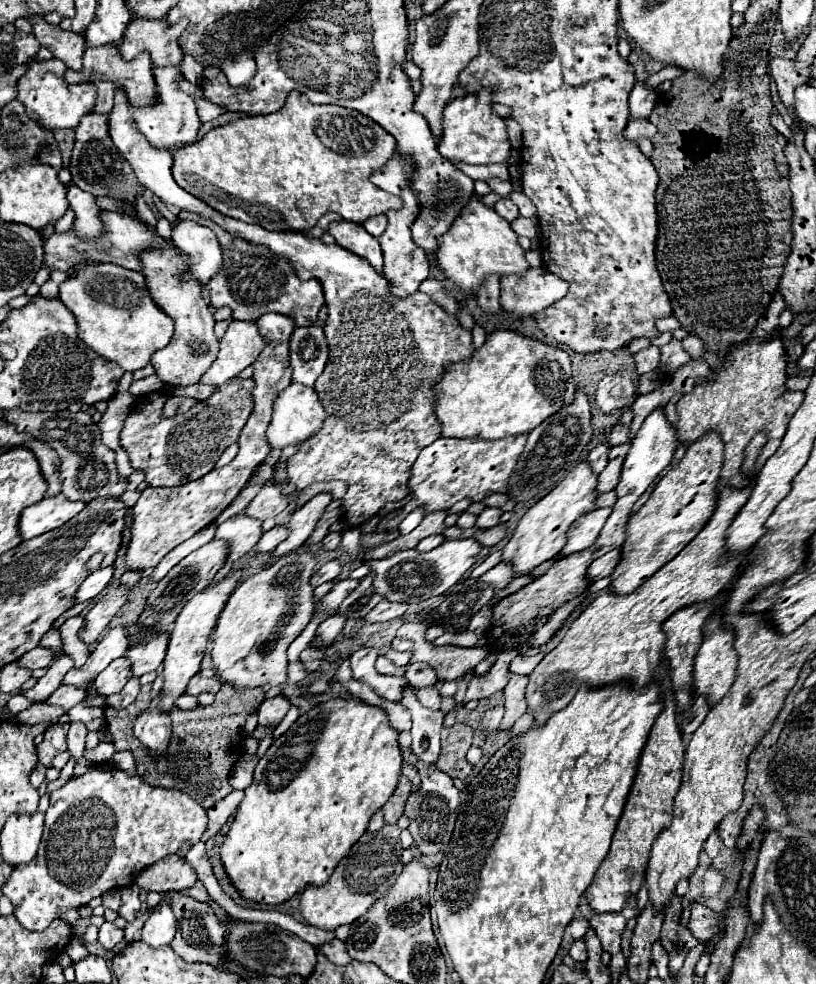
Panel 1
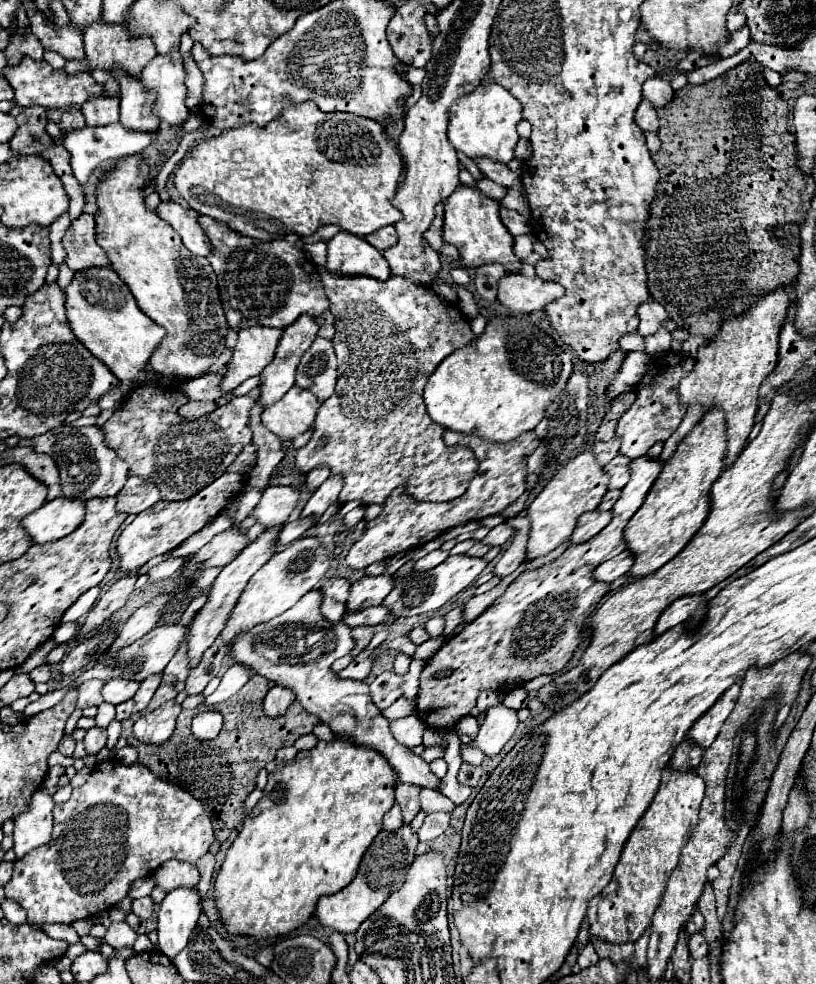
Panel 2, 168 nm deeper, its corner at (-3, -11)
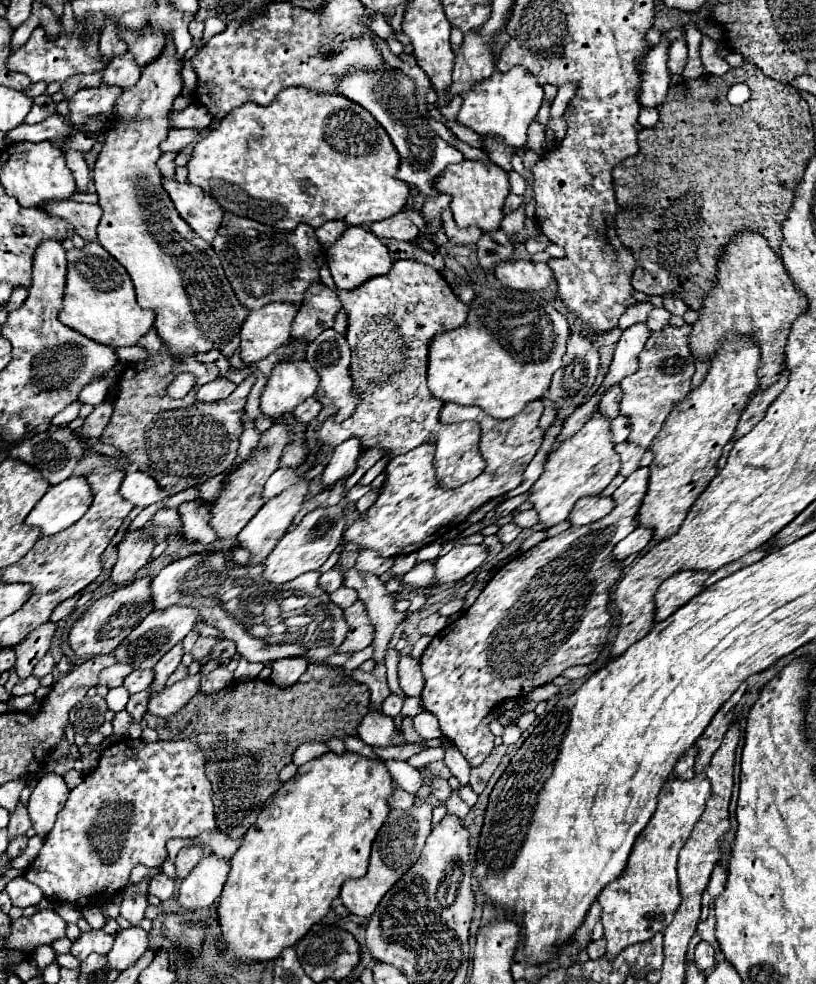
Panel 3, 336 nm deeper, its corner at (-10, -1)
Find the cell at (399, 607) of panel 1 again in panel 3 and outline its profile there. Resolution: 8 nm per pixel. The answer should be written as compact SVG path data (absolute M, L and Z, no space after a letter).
M342 586L340 590L336 590L336 592L330 594L330 600L332 600L336 606L344 608L344 606L350 606L350 602L356 602L358 598L356 598L356 592L354 592L352 588Z

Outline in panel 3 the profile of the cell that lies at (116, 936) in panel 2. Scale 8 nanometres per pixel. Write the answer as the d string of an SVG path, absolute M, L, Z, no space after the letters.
M134 894L134 896L124 896L124 902L122 902L122 916L126 920L130 920L134 926L140 924L140 920L144 918L144 912L146 912L146 906L148 906L148 894Z

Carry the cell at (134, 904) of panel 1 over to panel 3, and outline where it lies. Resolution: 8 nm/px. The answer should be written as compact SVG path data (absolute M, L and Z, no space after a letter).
M160 872L160 874L156 874L156 876L152 878L148 892L154 894L154 896L158 896L160 900L168 900L168 898L174 894L174 884L176 884L176 882L174 882L172 878L168 878L164 872Z

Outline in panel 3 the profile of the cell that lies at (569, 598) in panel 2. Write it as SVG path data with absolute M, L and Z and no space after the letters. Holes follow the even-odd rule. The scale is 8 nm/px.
M638 468L636 472L632 472L632 474L616 488L616 492L612 494L612 498L616 500L616 508L614 508L608 516L604 516L604 518L600 518L600 520L596 520L596 522L592 522L592 524L586 524L586 526L578 526L578 528L576 528L576 526L570 526L568 530L560 532L558 536L542 540L540 544L536 544L536 546L530 548L528 552L518 554L518 556L512 558L508 564L504 564L502 568L498 568L498 572L492 576L492 580L484 586L484 590L482 590L482 594L478 596L478 600L476 600L456 622L452 622L452 624L446 626L438 636L434 636L432 642L428 644L426 652L424 652L422 658L420 658L422 674L424 674L424 680L426 680L424 690L422 690L422 696L420 696L420 698L422 698L422 706L424 706L428 712L436 714L436 718L440 720L442 734L444 734L448 740L454 742L454 746L456 746L456 748L462 752L462 756L468 760L470 768L480 766L480 764L490 756L490 752L494 750L494 734L490 732L490 728L488 728L486 724L480 724L480 722L488 716L488 712L492 712L496 706L500 706L500 702L518 700L518 698L530 694L534 688L552 682L552 680L558 678L566 668L572 668L572 666L578 666L578 664L592 664L592 662L600 656L600 652L604 650L606 640L608 640L608 632L610 632L610 628L612 628L612 614L606 610L606 608L608 608L608 594L612 592L614 584L618 582L618 578L620 578L620 574L622 574L622 564L612 556L612 548L614 548L624 536L628 536L628 534L638 526L638 510L640 510L640 504L642 504L642 500L644 500L644 494L646 494L648 476L650 476L650 470L648 470L648 468ZM610 556L612 556L612 560L610 560ZM608 562L614 562L614 564L608 566ZM606 566L608 566L608 570L606 570ZM606 572L608 572L608 574L606 574ZM600 574L606 574L602 584L600 584ZM598 584L600 584L600 586L598 586ZM596 586L598 586L598 594L596 594Z

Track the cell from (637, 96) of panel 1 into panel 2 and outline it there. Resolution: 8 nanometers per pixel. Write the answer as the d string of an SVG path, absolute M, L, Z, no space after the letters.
M665 76L649 78L643 84L643 98L649 100L653 104L653 108L663 108L673 98L671 84L665 80Z

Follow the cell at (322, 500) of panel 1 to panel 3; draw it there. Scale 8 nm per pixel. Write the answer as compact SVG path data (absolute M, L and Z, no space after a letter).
M348 438L342 444L338 444L334 448L334 454L328 462L328 466L324 468L324 478L322 478L322 486L330 486L336 480L344 478L348 472L356 470L356 458L360 454L360 440L358 438Z

